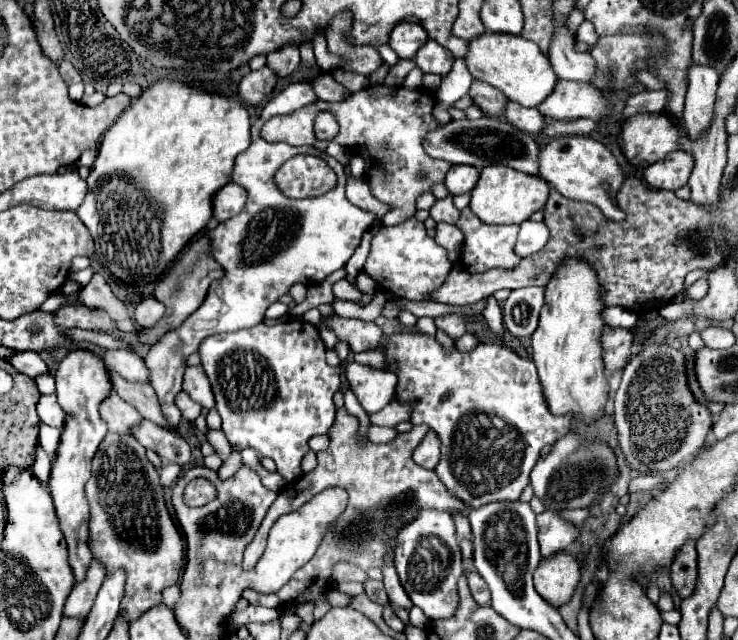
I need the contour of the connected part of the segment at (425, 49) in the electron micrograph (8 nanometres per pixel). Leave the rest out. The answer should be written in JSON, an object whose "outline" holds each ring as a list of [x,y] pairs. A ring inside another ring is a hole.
{"outline":[[[429,40],[425,46],[421,46],[413,60],[423,72],[441,74],[441,76],[445,76],[455,62],[453,54],[447,48],[443,48],[441,44],[437,44],[435,40]]]}

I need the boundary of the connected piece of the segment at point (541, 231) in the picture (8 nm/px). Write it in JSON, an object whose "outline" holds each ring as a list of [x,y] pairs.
{"outline":[[[525,220],[519,230],[519,238],[515,244],[515,252],[519,258],[535,254],[545,242],[549,240],[549,230],[543,222],[529,222]]]}

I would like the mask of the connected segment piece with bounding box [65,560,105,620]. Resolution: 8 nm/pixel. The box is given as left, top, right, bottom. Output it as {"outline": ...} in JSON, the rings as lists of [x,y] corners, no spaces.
{"outline":[[[93,560],[91,568],[87,572],[87,578],[83,582],[77,582],[73,592],[69,594],[69,598],[65,602],[65,616],[85,620],[91,612],[93,600],[101,588],[103,580],[105,580],[105,568],[97,560]]]}

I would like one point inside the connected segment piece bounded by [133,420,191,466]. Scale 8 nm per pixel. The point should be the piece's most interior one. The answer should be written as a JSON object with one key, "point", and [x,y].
{"point":[173,450]}

